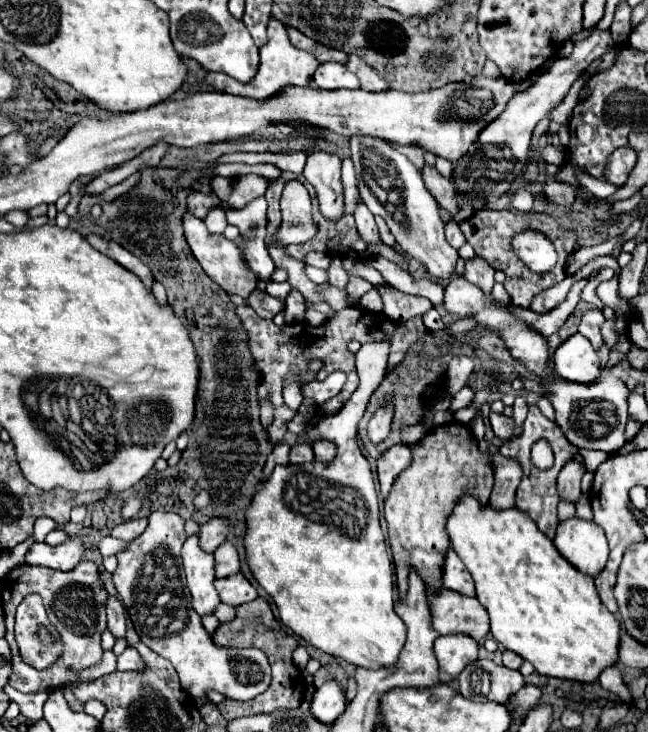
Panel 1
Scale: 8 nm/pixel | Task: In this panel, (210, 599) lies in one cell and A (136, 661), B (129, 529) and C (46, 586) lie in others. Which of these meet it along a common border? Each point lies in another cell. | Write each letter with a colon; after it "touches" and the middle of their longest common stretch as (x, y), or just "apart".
A: apart
B: apart
C: apart

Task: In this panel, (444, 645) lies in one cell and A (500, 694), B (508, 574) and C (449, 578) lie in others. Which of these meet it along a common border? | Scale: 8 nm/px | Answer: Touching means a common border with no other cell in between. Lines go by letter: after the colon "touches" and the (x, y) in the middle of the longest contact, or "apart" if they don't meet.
A: touches (463, 669)
B: apart
C: apart

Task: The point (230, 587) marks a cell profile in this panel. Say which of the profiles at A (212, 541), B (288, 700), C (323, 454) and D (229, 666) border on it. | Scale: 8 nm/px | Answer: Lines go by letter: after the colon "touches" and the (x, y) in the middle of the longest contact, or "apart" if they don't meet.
A: apart
B: touches (245, 603)
C: apart
D: apart

